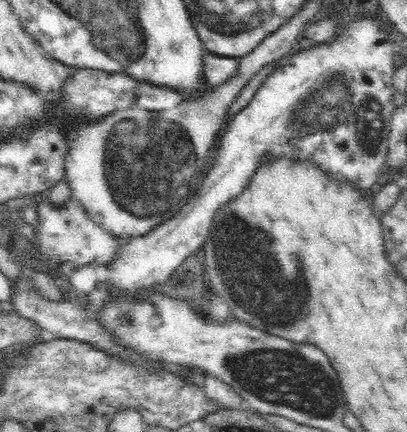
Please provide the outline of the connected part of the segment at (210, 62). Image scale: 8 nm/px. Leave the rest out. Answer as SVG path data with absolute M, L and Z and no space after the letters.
M203 49L202 69L206 90L225 84L238 72L238 58L224 57Z

